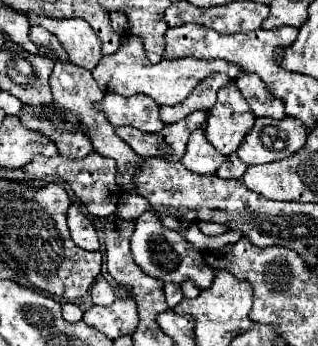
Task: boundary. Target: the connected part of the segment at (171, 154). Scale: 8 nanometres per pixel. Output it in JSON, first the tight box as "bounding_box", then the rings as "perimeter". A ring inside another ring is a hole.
{"bounding_box":[115,111,207,161],"perimeter":[[[195,111],[185,119],[165,125],[159,133],[143,133],[135,127],[117,127],[115,133],[141,157],[163,157],[167,161],[181,161],[189,135],[207,123],[205,111]]]}

